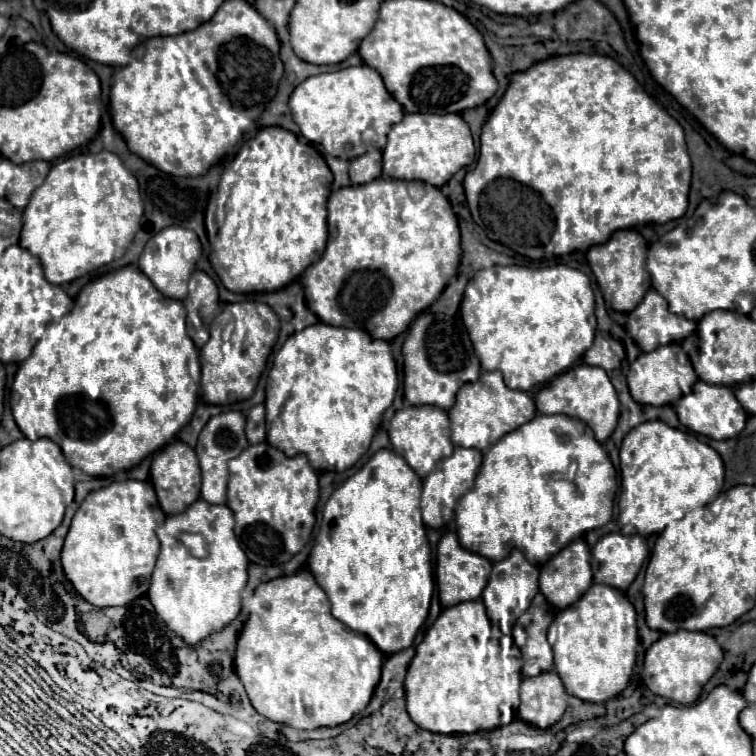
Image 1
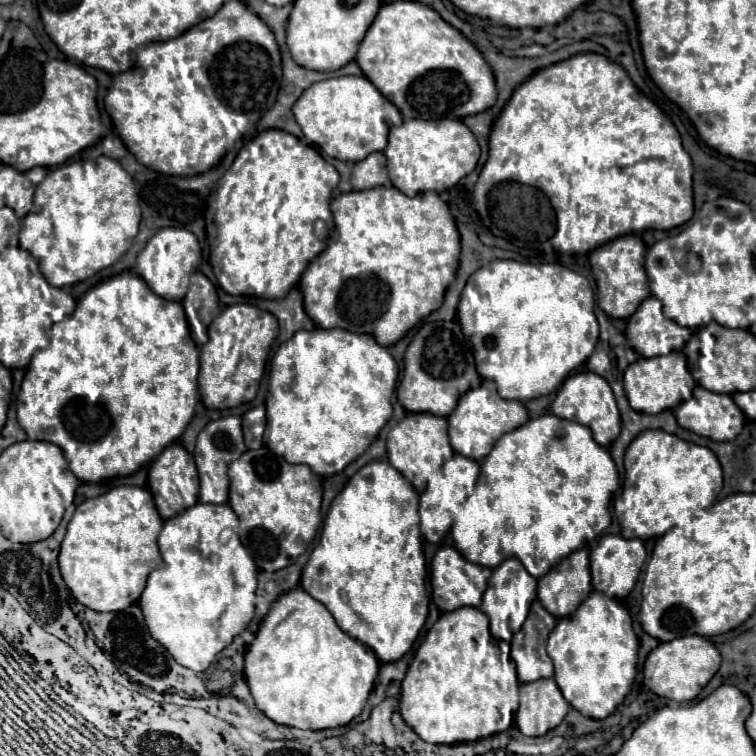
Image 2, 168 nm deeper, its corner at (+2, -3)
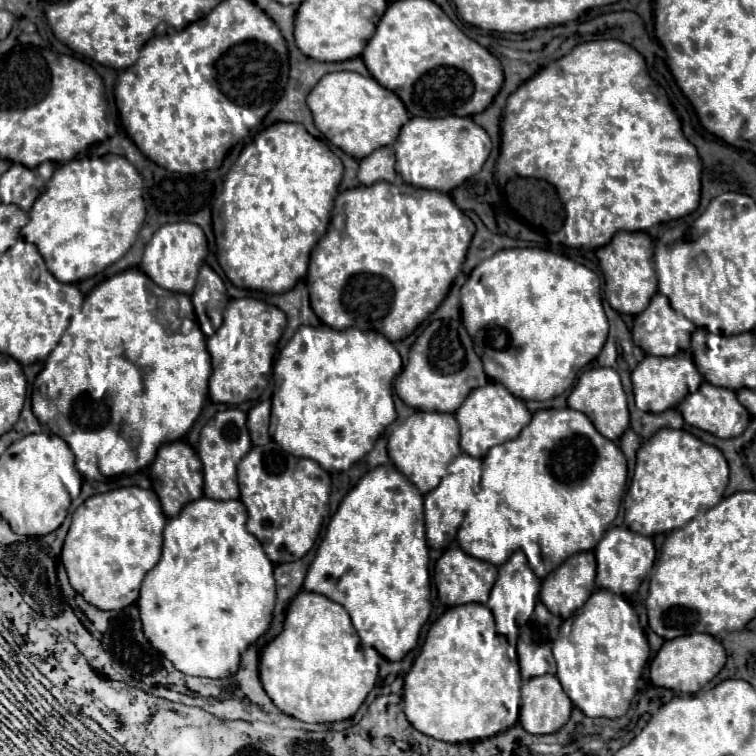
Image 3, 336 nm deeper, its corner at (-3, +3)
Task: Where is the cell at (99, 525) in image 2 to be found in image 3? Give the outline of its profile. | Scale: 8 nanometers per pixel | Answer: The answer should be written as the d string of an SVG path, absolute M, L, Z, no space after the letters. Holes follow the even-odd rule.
M138 486L118 488L104 494L90 496L72 514L72 526L66 536L61 552L61 561L68 572L72 588L92 606L100 610L122 610L138 600L140 584L150 568L154 568L162 554L162 530L166 526L166 516L158 504L158 496L152 490Z

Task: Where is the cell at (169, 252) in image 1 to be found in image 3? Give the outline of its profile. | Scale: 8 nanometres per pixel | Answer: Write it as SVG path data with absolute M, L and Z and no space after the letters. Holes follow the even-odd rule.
M174 222L174 224L164 224L158 228L152 236L152 240L144 248L142 256L142 272L148 274L158 286L170 290L170 292L182 292L182 294L192 294L198 270L206 258L206 236L198 224L190 222Z

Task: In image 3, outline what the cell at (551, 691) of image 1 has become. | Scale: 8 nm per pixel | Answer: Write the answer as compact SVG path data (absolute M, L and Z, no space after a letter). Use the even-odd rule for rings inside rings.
M556 676L530 678L522 686L520 724L530 734L554 734L572 712L572 702L564 694Z

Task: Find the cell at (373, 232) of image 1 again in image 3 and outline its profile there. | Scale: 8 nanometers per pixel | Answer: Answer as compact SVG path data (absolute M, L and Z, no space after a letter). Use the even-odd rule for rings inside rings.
M376 182L340 192L335 199L326 234L312 250L306 277L314 314L330 328L358 328L384 334L390 342L410 336L416 326L432 314L446 298L454 278L460 274L474 222L438 190L422 190L410 184Z

